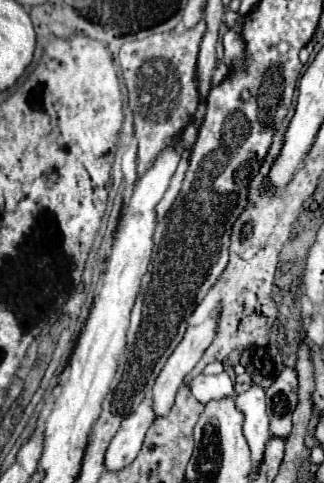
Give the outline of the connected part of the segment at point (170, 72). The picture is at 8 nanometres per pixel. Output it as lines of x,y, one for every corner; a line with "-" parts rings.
202,18
192,28
154,34
144,40
128,42
120,50
120,68
128,88
128,106
134,112
134,134
138,142
138,178
146,174
146,170
154,164
162,150
174,146
176,138
194,120
196,108
200,104
196,86
196,62
204,32
206,20

